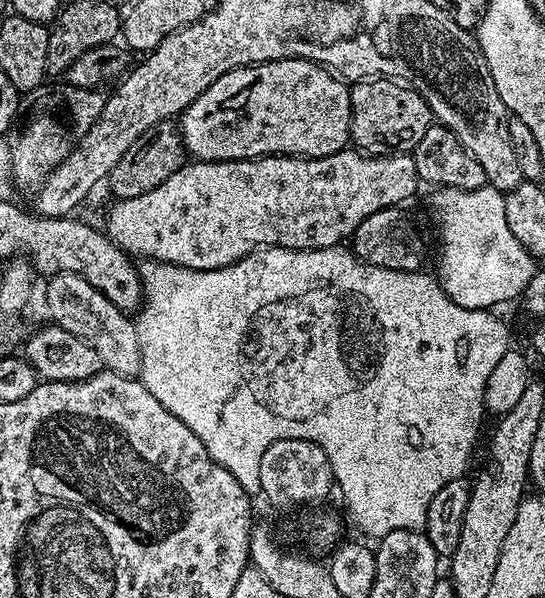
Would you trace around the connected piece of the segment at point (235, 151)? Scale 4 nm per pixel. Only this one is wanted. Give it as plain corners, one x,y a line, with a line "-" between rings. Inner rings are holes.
271,60
265,64
250,64
247,68
235,68
218,82
214,82
194,102
178,120
178,131
189,157
196,160
254,160
257,156
329,156
345,151
349,147
352,134
352,93
349,85
337,73
327,69
315,60

